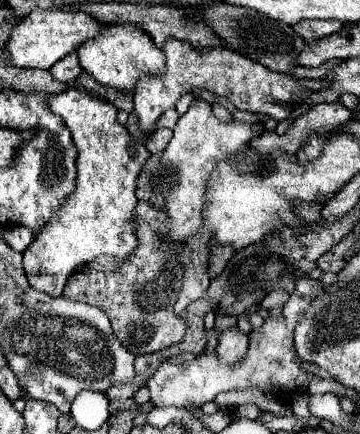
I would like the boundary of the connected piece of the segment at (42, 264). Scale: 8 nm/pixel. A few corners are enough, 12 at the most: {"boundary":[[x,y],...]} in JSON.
{"boundary":[[49,98],[79,150],[77,186],[23,252],[59,298],[77,266],[133,252],[151,152],[117,108]]}

